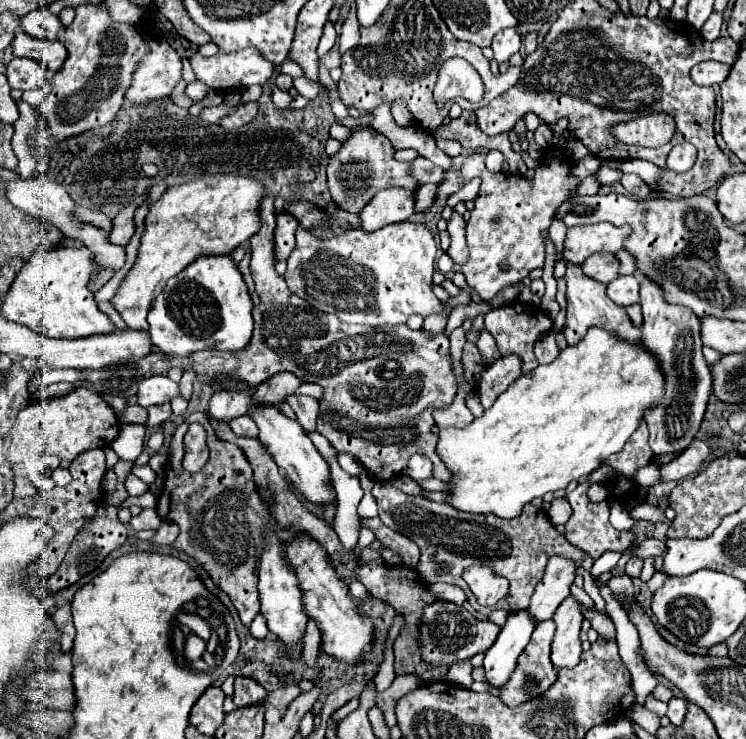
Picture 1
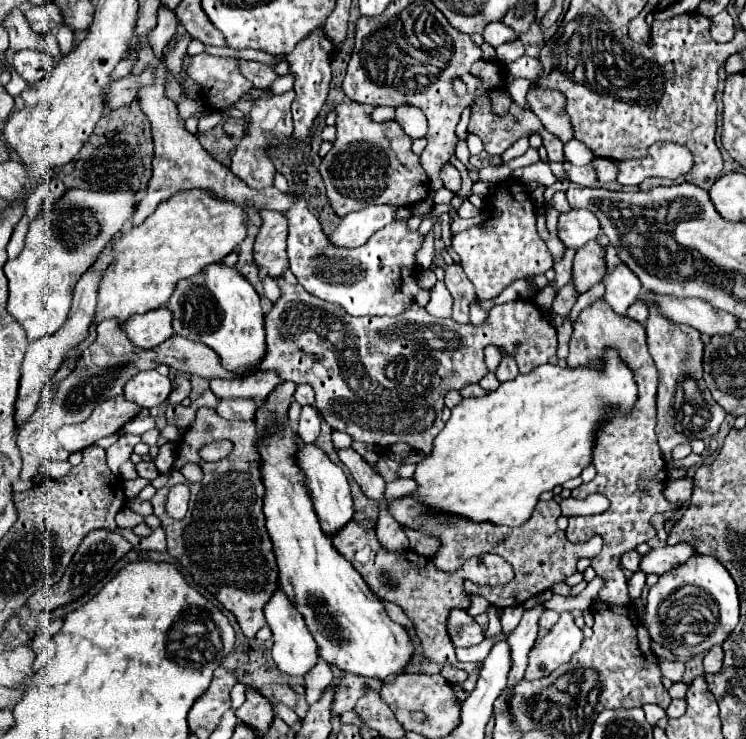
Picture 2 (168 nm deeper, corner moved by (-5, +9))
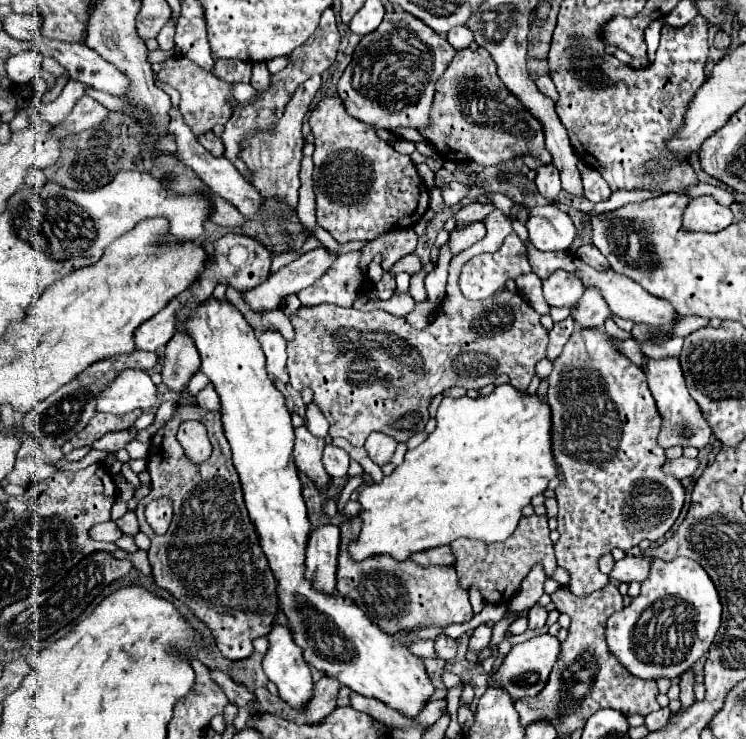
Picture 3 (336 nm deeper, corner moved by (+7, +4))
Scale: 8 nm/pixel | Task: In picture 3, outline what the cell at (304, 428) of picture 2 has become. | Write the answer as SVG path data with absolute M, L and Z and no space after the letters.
M304 425L296 429L296 441L294 441L296 467L302 473L306 473L318 487L324 487L330 481L322 465L322 449L324 441L316 439Z

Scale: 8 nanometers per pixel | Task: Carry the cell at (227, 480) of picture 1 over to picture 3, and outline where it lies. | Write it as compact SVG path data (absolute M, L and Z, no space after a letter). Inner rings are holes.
M180 405L174 417L150 441L148 473L152 477L152 489L138 503L136 515L140 529L152 539L148 559L156 583L184 601L214 631L218 649L226 659L248 657L254 651L252 639L268 635L276 617L276 581L244 507L240 479L232 465L220 413ZM186 419L202 421L210 431L214 453L202 465L190 463L176 441L178 427ZM162 495L172 497L174 519L166 535L156 535L144 517L144 507Z

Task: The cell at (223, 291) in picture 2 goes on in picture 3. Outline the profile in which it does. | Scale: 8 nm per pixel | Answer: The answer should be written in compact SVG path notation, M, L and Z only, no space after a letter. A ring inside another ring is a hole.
M214 295L192 309L192 317L188 317L188 305L184 301L176 315L176 331L180 329L196 343L202 357L202 373L206 373L220 395L222 423L232 447L234 467L242 481L246 509L276 577L280 609L288 617L292 629L278 623L272 625L268 633L268 651L262 661L266 677L276 683L280 697L294 709L302 709L312 697L314 683L310 667L316 667L354 693L380 699L404 715L418 715L424 701L428 701L434 691L422 659L374 625L348 597L340 597L340 593L320 593L314 589L312 579L306 579L304 557L310 521L298 469L292 461L294 427L282 393L266 375L266 359L254 337L254 329L232 303L218 301ZM300 649L304 651L304 659Z

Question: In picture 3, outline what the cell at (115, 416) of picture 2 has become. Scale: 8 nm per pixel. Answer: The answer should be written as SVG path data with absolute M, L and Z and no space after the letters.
M140 409L126 413L126 415L112 415L112 413L96 413L90 423L86 425L84 431L80 431L76 437L72 437L70 441L66 441L62 445L62 453L70 453L72 449L84 447L84 445L92 445L96 439L100 439L104 433L108 431L122 431L122 429L130 429L134 425L134 421L140 417Z

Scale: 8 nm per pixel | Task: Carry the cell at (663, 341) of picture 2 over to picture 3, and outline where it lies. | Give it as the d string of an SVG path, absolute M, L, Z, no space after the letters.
M644 357L644 373L648 377L648 387L652 391L652 397L656 401L658 413L662 417L662 427L660 427L660 447L668 449L674 445L680 447L696 447L702 449L708 445L710 441L710 425L704 419L704 415L700 413L700 407L696 405L696 401L692 401L686 383L684 383L684 375L682 375L682 367L678 357L664 357L664 359L652 359L652 357Z

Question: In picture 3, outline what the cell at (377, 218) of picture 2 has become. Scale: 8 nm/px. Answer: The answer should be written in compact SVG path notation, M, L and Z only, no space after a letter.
M324 245L304 251L298 259L288 263L286 267L272 273L262 285L244 293L244 299L254 311L280 307L282 299L290 293L298 293L304 287L312 285L318 277L326 273L326 269L336 261L338 251L332 251Z

